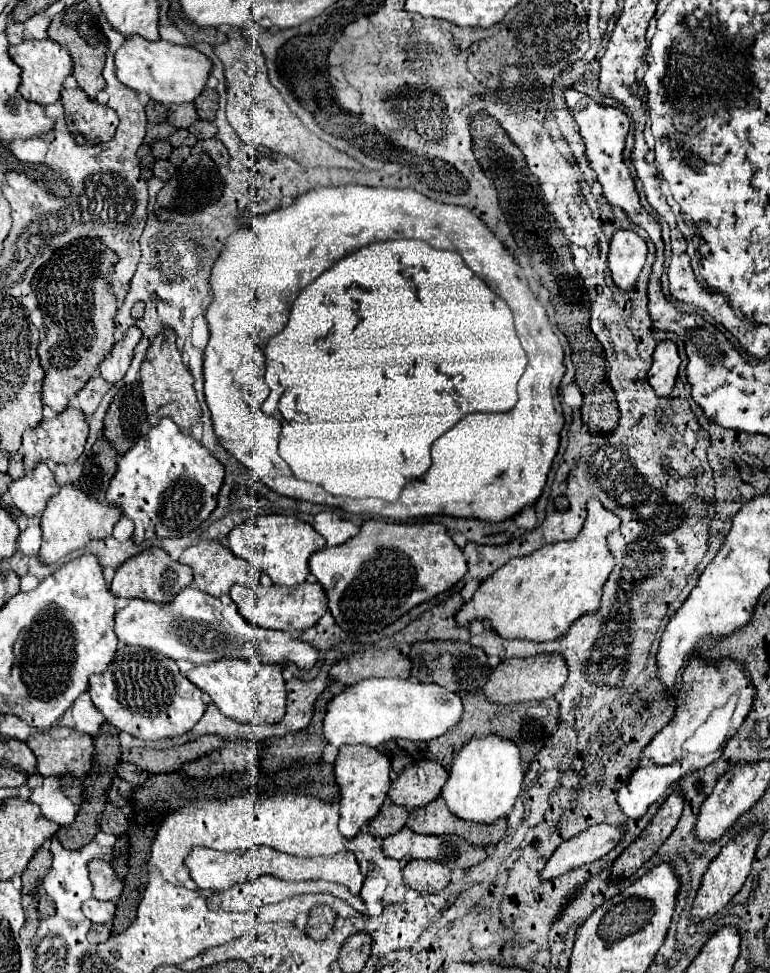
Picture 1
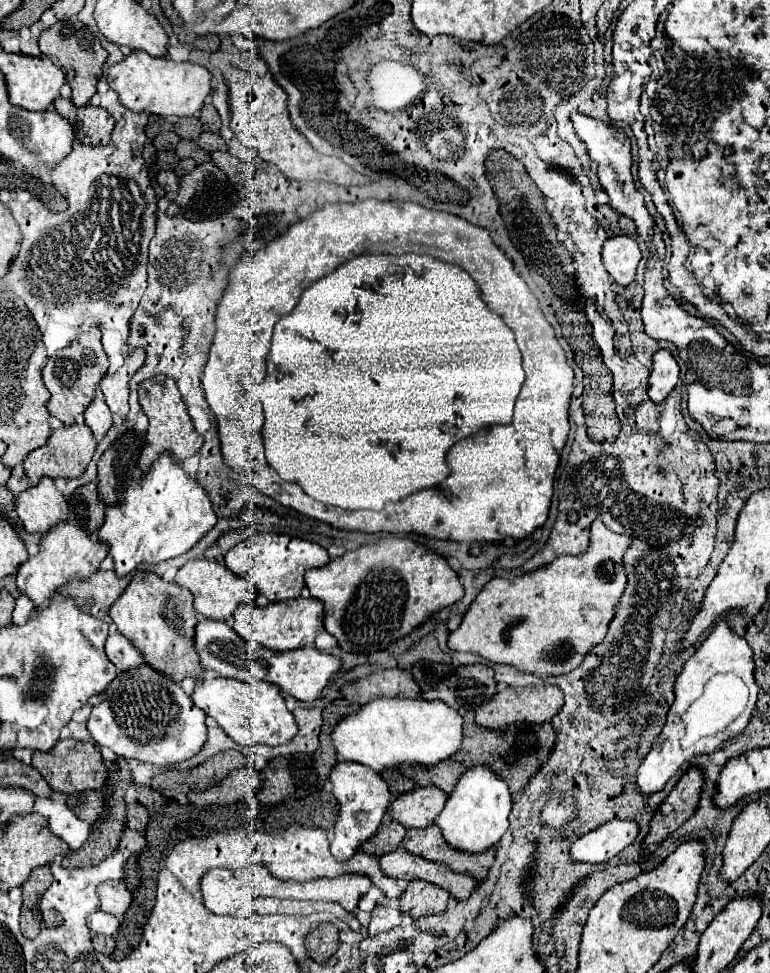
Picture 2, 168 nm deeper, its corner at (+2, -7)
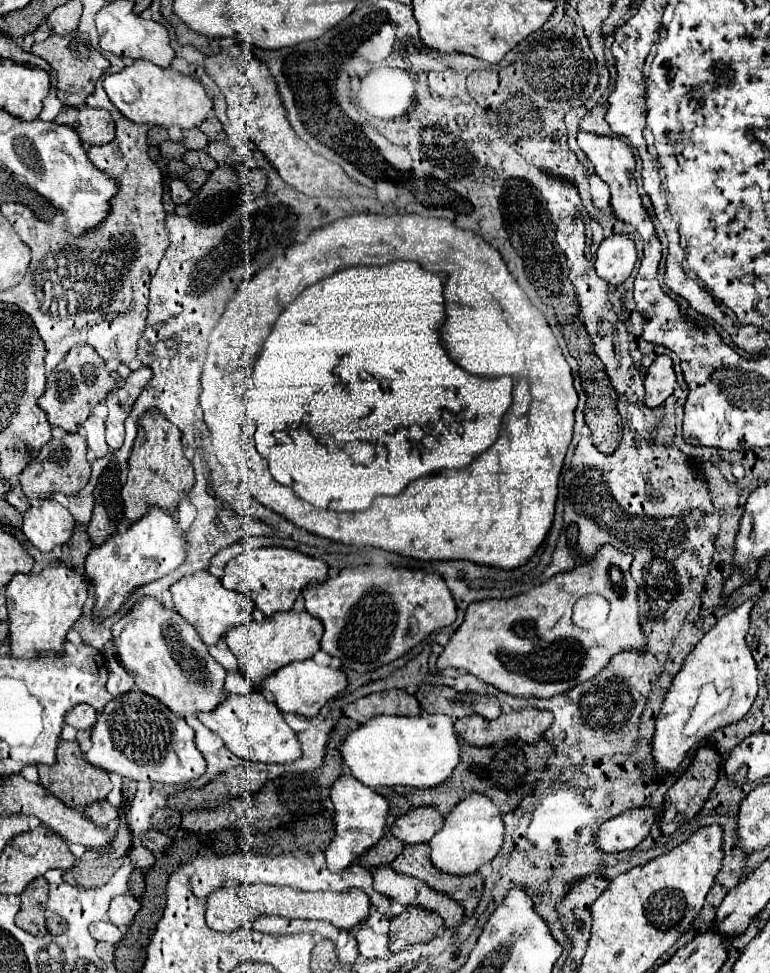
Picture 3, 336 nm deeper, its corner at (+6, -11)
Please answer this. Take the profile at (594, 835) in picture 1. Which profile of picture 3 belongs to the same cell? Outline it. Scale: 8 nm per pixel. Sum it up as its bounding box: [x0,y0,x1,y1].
[597,807,655,853]

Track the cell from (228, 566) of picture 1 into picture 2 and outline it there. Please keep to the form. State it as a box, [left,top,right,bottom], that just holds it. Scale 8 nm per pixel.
[175,559,257,619]

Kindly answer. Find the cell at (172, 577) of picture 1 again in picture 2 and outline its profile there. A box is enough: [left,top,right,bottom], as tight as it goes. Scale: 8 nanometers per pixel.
[109,571,199,683]

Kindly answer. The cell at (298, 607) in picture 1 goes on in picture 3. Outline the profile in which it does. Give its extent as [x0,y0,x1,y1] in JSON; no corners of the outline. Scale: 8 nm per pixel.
[225,611,323,689]

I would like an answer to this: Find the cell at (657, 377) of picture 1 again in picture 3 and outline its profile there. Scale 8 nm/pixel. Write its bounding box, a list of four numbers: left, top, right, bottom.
[645,355,677,407]

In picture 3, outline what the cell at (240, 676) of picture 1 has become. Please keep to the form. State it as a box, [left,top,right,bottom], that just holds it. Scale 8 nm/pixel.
[199,691,301,765]

